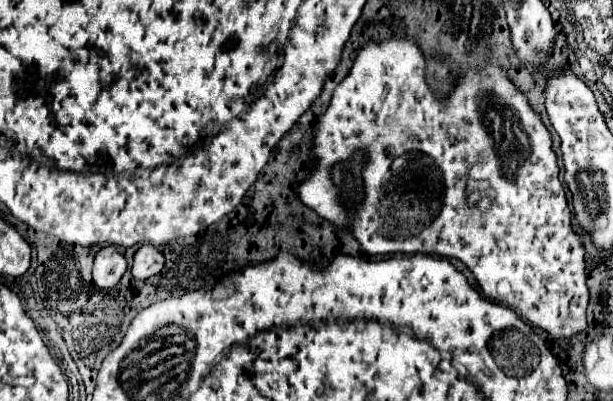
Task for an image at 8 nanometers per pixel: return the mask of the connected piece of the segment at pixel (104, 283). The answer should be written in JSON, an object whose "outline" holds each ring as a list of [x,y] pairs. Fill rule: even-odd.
{"outline":[[[104,246],[94,258],[94,284],[100,288],[112,288],[120,282],[126,270],[126,260],[114,246]]]}

